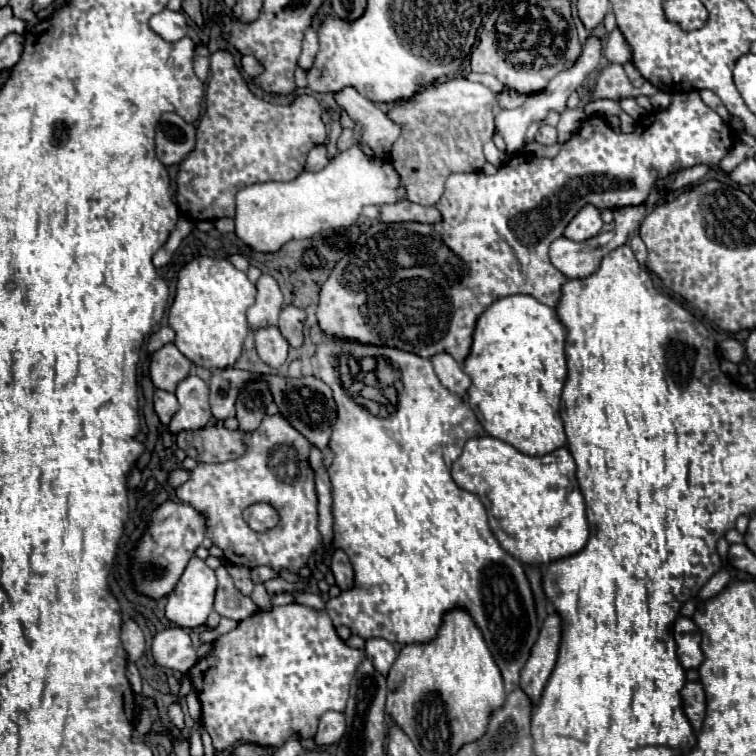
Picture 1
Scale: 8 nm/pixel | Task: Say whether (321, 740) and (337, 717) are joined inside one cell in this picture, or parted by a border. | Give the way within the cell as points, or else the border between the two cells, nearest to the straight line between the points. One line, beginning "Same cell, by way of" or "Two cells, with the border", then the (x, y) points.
Same cell, by way of (337, 733)

